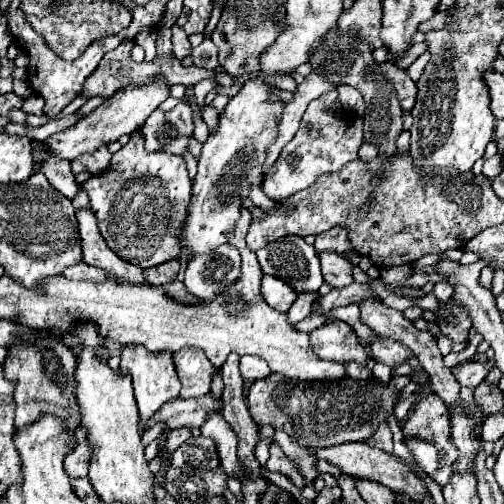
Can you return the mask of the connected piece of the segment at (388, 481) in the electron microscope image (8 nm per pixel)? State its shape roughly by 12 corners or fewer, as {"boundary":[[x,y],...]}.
{"boundary":[[364,443],[310,449],[358,479],[420,503],[424,479],[392,453]]}

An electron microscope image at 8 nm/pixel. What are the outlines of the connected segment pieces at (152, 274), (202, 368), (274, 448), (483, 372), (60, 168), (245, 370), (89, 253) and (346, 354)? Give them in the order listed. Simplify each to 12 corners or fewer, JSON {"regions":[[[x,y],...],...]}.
{"regions":[[[178,259],[144,269],[152,285],[164,285],[176,279]],[[204,351],[174,353],[182,399],[210,393],[218,367]],[[276,441],[270,443],[270,471],[290,477],[296,487],[304,487],[300,471],[282,453]],[[462,361],[450,371],[462,387],[476,387],[494,361]],[[32,140],[34,154],[48,156],[40,171],[64,197],[78,193],[70,163],[46,151],[42,142]],[[240,357],[240,373],[246,383],[270,375],[268,363],[250,357]],[[90,209],[76,211],[82,261],[128,283],[148,283],[102,239]],[[344,321],[322,325],[310,341],[320,359],[368,365]]]}

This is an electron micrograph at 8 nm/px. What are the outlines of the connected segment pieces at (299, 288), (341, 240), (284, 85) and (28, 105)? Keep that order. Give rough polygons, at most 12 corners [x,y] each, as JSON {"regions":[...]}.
{"regions":[[[282,237],[256,255],[264,273],[296,293],[324,283],[302,237]],[[344,227],[316,237],[316,251],[354,253]],[[274,75],[270,85],[292,91],[298,87],[291,75]],[[37,94],[23,103],[25,113],[43,115],[44,100]]]}

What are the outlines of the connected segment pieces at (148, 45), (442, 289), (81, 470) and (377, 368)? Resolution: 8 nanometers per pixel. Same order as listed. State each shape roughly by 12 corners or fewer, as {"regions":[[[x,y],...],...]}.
{"regions":[[[142,27],[134,43],[145,51],[145,61],[156,57],[157,33]],[[446,281],[434,285],[432,293],[439,302],[452,296]],[[84,441],[64,459],[72,479],[88,477],[90,445]],[[376,363],[372,376],[386,387],[392,368]]]}

